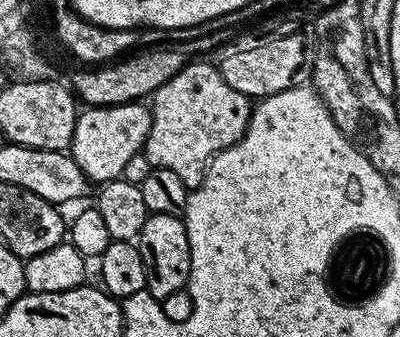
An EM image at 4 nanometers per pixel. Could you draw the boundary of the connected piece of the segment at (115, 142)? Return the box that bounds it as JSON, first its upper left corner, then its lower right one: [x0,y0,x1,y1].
[70,103,152,182]

